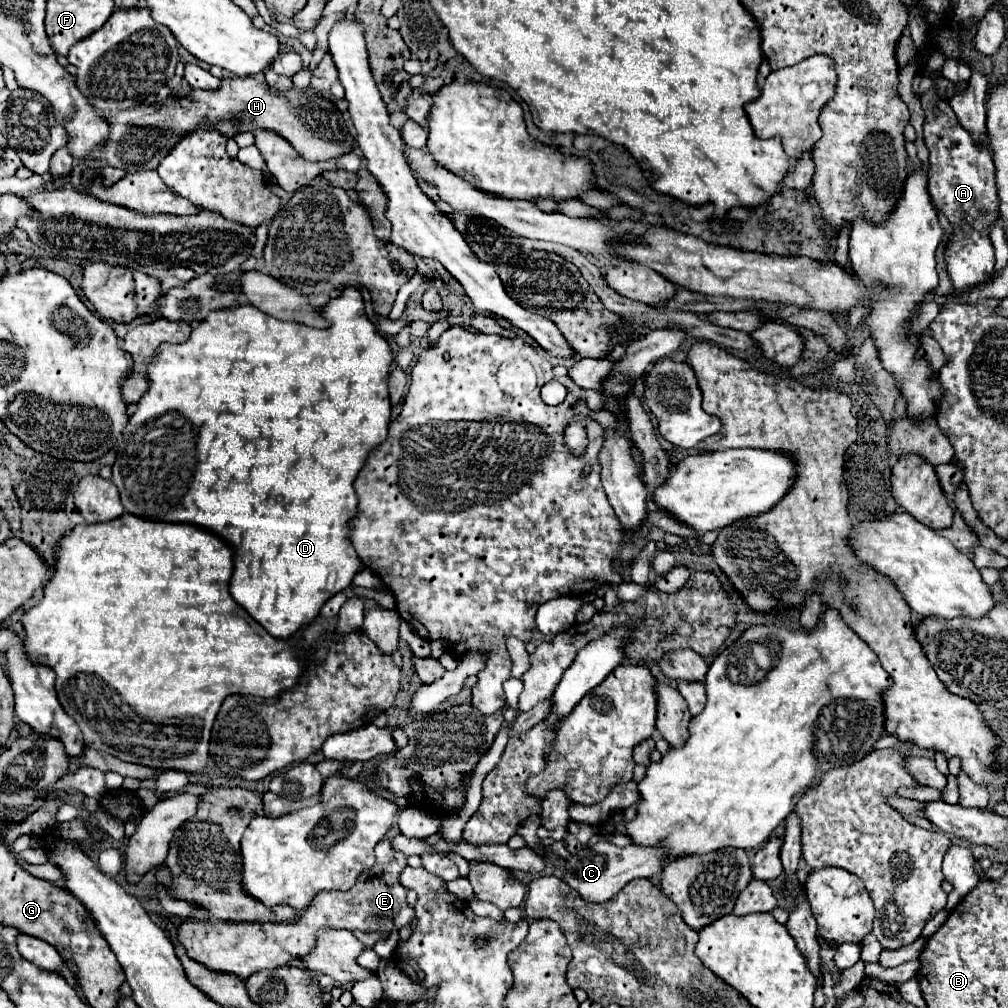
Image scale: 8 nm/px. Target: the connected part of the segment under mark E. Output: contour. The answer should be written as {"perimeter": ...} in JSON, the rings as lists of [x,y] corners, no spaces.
{"perimeter":[[[376,848],[376,864],[372,870],[360,874],[358,882],[348,892],[320,892],[312,900],[312,908],[302,912],[302,918],[292,924],[236,924],[236,922],[198,922],[190,920],[178,928],[178,942],[186,954],[208,970],[234,974],[246,980],[254,972],[286,966],[312,950],[316,932],[322,928],[348,928],[348,930],[400,930],[414,918],[414,908],[406,902],[406,888],[398,876],[406,868],[406,856],[390,848]]]}

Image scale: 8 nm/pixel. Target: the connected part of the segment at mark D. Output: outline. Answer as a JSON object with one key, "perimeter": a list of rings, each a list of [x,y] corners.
{"perimeter":[[[346,288],[344,294],[340,298],[334,298],[328,302],[328,306],[322,310],[324,316],[328,316],[328,320],[332,320],[332,328],[328,330],[312,330],[308,326],[302,326],[302,324],[296,324],[296,322],[280,322],[280,320],[274,320],[272,316],[260,312],[258,308],[254,306],[238,306],[238,308],[230,308],[230,310],[222,310],[222,312],[212,312],[212,316],[208,316],[204,322],[198,324],[196,330],[192,330],[190,338],[184,342],[184,344],[160,344],[156,348],[156,354],[152,358],[152,362],[148,364],[146,368],[146,378],[150,382],[146,394],[140,398],[140,402],[136,404],[136,410],[134,414],[130,416],[126,428],[122,430],[122,440],[118,442],[118,454],[116,454],[116,460],[114,460],[114,466],[112,466],[112,482],[116,484],[118,492],[120,492],[120,500],[122,500],[122,506],[126,508],[126,512],[138,516],[138,518],[146,518],[146,520],[156,520],[156,522],[178,522],[178,524],[194,524],[194,526],[200,526],[212,534],[216,534],[218,538],[222,538],[234,552],[234,572],[232,572],[232,580],[230,580],[230,594],[232,598],[236,600],[238,606],[242,606],[258,624],[262,624],[266,628],[266,632],[278,640],[286,640],[290,638],[294,632],[298,632],[302,626],[310,624],[318,614],[320,614],[320,608],[324,606],[324,602],[328,598],[332,598],[336,592],[342,592],[344,588],[348,588],[352,584],[352,578],[364,568],[356,550],[352,548],[352,542],[350,542],[350,520],[356,518],[356,510],[358,510],[358,498],[356,498],[356,492],[354,492],[354,478],[358,476],[360,468],[364,466],[364,460],[368,456],[368,452],[372,448],[376,448],[376,444],[380,444],[380,440],[384,440],[384,436],[388,434],[388,422],[390,422],[390,400],[388,400],[388,372],[390,372],[390,364],[392,364],[392,352],[390,352],[390,344],[386,338],[382,338],[380,334],[376,334],[374,330],[374,324],[368,320],[366,312],[364,312],[364,300],[360,296],[360,292],[356,288]]]}

